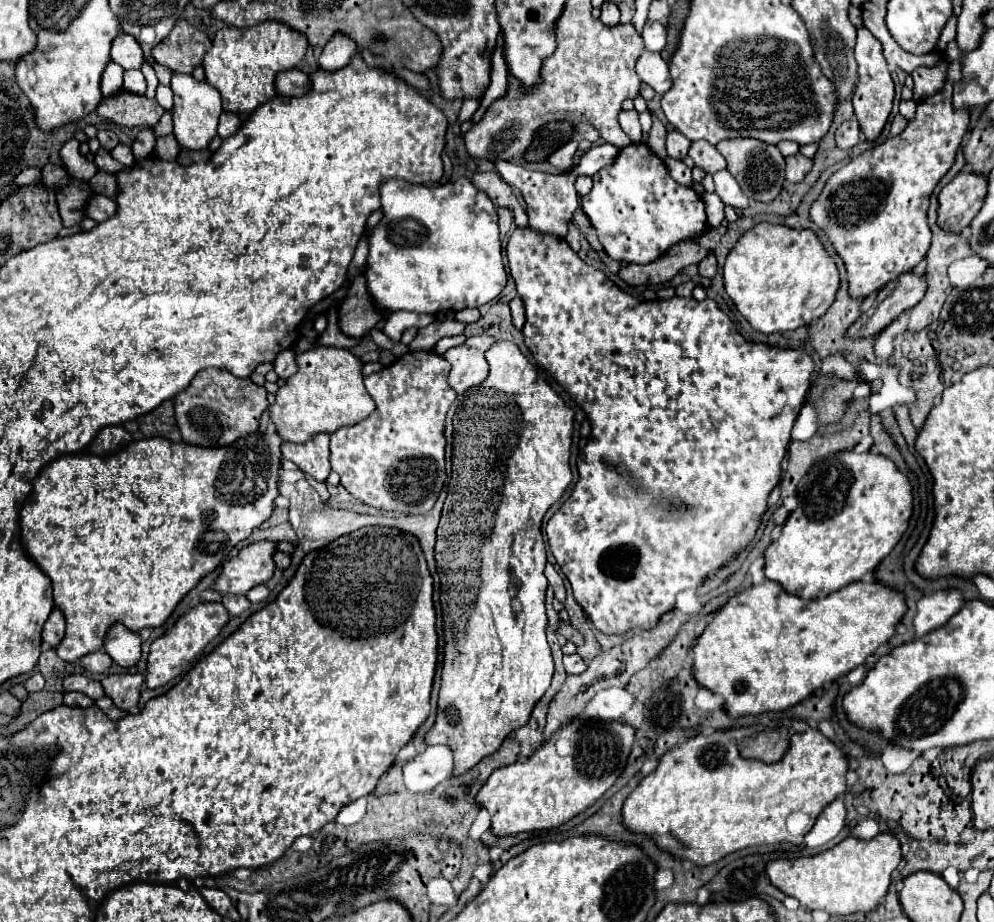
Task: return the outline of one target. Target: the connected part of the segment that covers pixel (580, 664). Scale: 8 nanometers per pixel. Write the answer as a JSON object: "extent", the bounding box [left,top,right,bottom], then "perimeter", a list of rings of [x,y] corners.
{"extent":[564,653,586,673],"perimeter":[[[578,653],[564,655],[564,667],[566,667],[568,673],[582,673],[582,671],[586,671],[586,663],[582,661],[582,657]]]}

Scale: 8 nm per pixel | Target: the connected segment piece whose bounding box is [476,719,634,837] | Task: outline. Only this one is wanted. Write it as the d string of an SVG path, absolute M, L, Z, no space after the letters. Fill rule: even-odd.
M572 719L568 725L564 725L554 739L546 741L540 751L532 753L524 763L512 763L506 765L502 769L496 769L486 785L478 791L476 797L476 805L482 809L488 809L488 813L492 815L492 833L498 837L508 837L508 835L516 835L522 831L540 831L540 829L556 829L560 825L564 825L566 821L570 821L572 817L576 817L578 813L582 813L586 807L590 807L594 801L598 801L606 789L610 789L616 781L616 777L622 773L622 769L626 767L628 761L628 753L630 747L634 743L634 729L628 725L622 725L618 721L580 721L580 719ZM558 739L566 739L570 743L570 753L568 755L558 755L556 749L556 741Z

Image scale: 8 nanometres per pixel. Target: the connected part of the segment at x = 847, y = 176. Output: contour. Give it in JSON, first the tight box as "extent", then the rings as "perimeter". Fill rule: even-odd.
{"extent":[810,61,970,299],"perimeter":[[[950,61],[944,89],[916,107],[916,117],[908,127],[882,145],[866,149],[830,175],[820,197],[810,205],[810,221],[826,233],[844,261],[848,293],[854,299],[880,291],[926,257],[930,247],[930,229],[926,223],[930,195],[952,167],[970,121],[966,109],[954,111],[952,107],[952,85],[958,79],[960,65]]]}

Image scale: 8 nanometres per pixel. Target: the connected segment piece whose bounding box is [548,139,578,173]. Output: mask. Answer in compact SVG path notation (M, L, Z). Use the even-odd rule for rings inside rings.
M570 139L568 143L564 143L562 147L558 147L550 157L548 161L562 173L562 171L568 171L574 167L574 153L578 149L578 141L576 139Z

